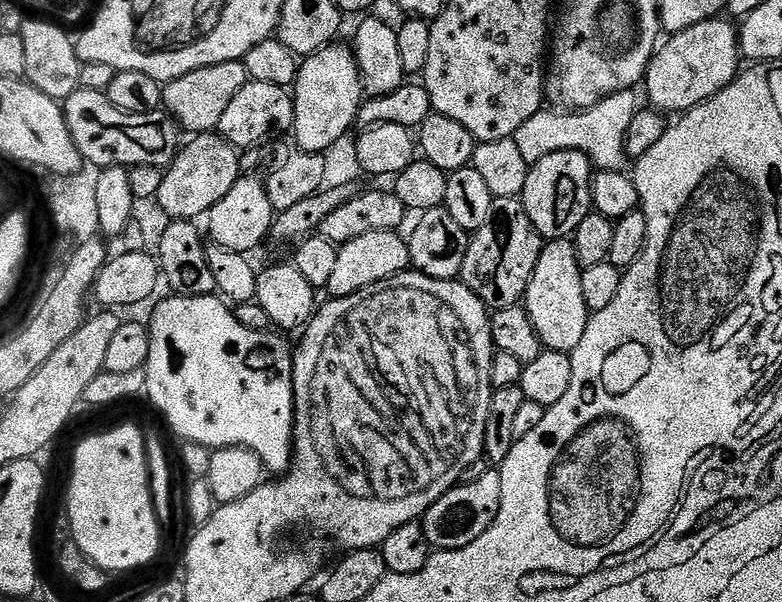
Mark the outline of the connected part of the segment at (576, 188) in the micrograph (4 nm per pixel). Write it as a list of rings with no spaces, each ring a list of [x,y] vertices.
[[[562,150],[546,154],[528,169],[526,186],[522,193],[524,209],[530,214],[530,222],[545,241],[571,237],[573,230],[593,211],[592,177],[594,165],[586,154],[574,150]]]

